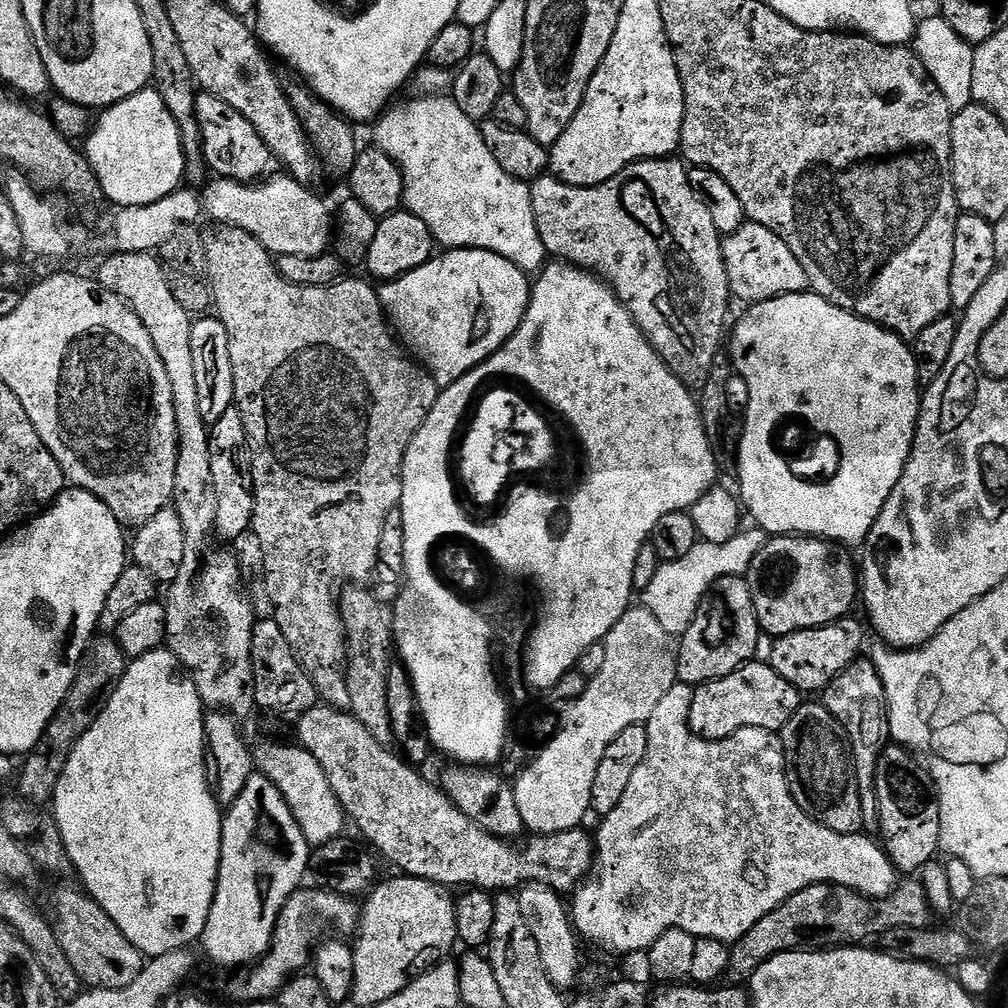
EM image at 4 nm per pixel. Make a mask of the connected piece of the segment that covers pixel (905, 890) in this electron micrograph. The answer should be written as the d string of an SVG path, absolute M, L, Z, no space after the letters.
M916 878L901 879L888 896L877 900L846 886L811 884L806 890L798 890L798 894L786 898L782 906L770 910L754 930L746 930L744 937L731 945L727 975L733 976L736 982L751 981L758 969L784 952L860 946L867 941L864 940L867 936L879 938L886 930L898 926L927 928L933 923L932 919L934 913L928 904L926 890Z

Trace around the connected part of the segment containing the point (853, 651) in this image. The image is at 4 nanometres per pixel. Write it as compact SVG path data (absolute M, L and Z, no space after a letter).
M852 619L836 620L821 628L807 628L794 634L775 637L771 641L772 669L782 674L782 678L786 678L786 682L793 684L801 694L823 693L827 684L834 682L834 678L841 676L850 665L861 659L865 625L863 623L860 625L858 621Z

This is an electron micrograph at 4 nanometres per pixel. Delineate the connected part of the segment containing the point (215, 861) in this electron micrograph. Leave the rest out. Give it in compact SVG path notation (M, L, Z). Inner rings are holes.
M167 647L155 648L150 654L137 656L129 663L124 671L122 682L114 690L114 694L108 699L108 705L98 714L94 726L82 734L78 746L70 754L66 762L66 770L60 781L56 783L54 793L54 817L58 830L61 832L62 842L69 852L75 875L80 875L79 883L83 891L87 892L93 900L110 914L110 918L126 934L126 938L145 958L155 958L162 954L179 952L187 949L201 939L204 928L210 918L210 906L214 902L216 893L216 879L220 869L220 851L222 850L222 830L224 829L224 816L221 809L214 806L214 788L204 782L204 770L206 767L206 741L204 738L204 718L206 709L200 700L198 690L194 686L192 677L188 675L184 665Z

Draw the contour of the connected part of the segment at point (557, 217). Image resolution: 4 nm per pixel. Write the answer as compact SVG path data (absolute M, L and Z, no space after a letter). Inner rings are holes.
M680 158L639 160L637 164L626 166L624 172L614 174L614 178L610 178L605 184L599 184L596 188L571 188L570 185L563 184L555 176L545 174L537 176L535 180L531 181L532 193L530 194L530 202L534 206L534 222L538 226L538 238L542 238L542 246L545 253L549 257L559 258L561 261L583 268L584 271L592 273L593 276L599 276L601 280L605 281L608 287L616 293L617 298L624 303L626 310L632 315L634 322L650 342L650 346L664 359L668 369L683 384L687 384L689 388L696 390L706 382L706 378L712 369L714 358L721 355L722 348L720 348L720 343L723 340L725 343L726 340L724 323L728 320L730 293L727 280L727 266L723 260L722 234L716 229L714 222L710 219L710 210L706 210L702 198L692 189L688 171L689 169L686 167L685 161ZM620 204L626 206L628 210L644 210L644 229L636 228L636 224L632 224L632 220L628 220L628 216L624 216L624 212L620 212ZM658 252L668 252L668 264L660 264Z

